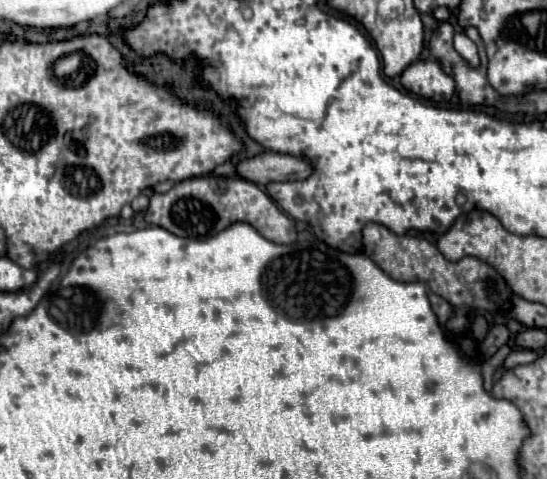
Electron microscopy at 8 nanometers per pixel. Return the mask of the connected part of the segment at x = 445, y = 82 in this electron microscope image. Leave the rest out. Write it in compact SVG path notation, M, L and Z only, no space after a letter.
M434 60L410 64L402 72L400 82L412 94L436 104L450 100L454 94L454 80L448 74L444 74L440 64Z

